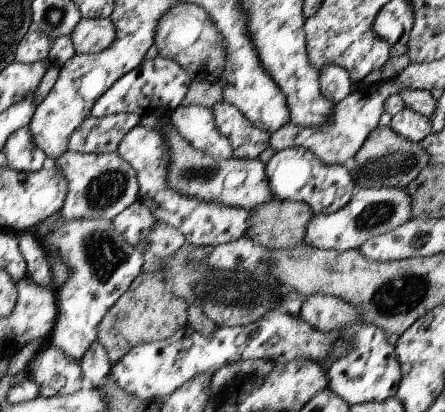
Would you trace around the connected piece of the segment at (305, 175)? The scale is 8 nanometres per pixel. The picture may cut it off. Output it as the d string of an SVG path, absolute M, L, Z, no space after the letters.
M289 147L275 153L265 166L265 174L273 197L305 203L314 215L336 213L353 197L355 181L351 172L343 165L328 165L325 161L320 161L315 153L303 147Z

